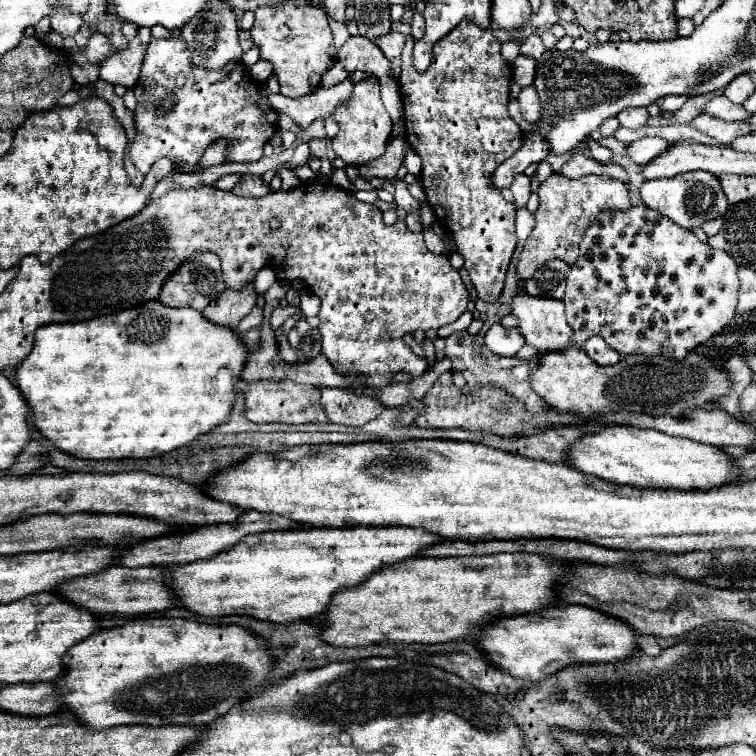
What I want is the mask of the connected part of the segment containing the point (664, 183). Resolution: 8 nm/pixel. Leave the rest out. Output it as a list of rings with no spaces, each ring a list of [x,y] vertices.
[[[707,172],[677,174],[675,178],[647,180],[641,186],[641,196],[649,208],[659,210],[663,216],[667,216],[669,220],[673,220],[675,224],[679,224],[683,228],[701,226],[707,220],[723,216],[729,208],[729,202],[727,202],[727,196],[723,194],[719,178],[715,174],[707,174]]]

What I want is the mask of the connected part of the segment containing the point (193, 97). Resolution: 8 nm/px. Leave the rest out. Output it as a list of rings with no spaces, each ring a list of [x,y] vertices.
[[[181,36],[167,40],[153,38],[149,42],[135,94],[137,94],[137,110],[135,110],[137,136],[129,144],[129,156],[135,168],[141,170],[143,174],[147,174],[149,168],[155,164],[155,160],[161,156],[169,156],[171,160],[175,160],[177,166],[195,166],[207,144],[217,138],[237,140],[233,142],[233,150],[229,154],[231,162],[259,160],[263,156],[263,144],[277,130],[275,110],[267,100],[263,100],[261,92],[257,90],[257,82],[243,70],[243,64],[229,62],[225,68],[216,70],[197,68],[193,66],[191,53]]]

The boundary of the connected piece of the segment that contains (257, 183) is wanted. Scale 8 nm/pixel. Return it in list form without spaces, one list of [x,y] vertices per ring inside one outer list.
[[[243,174],[239,184],[231,190],[237,196],[251,196],[251,198],[259,198],[271,192],[271,188],[263,182],[263,178],[253,176],[253,174]]]

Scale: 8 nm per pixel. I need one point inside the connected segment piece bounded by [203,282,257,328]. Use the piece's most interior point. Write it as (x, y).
(232, 305)

